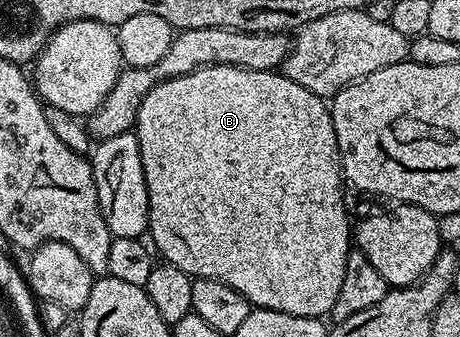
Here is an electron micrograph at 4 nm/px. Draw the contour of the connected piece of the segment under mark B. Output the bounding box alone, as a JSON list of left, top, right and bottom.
[134,65,350,319]

